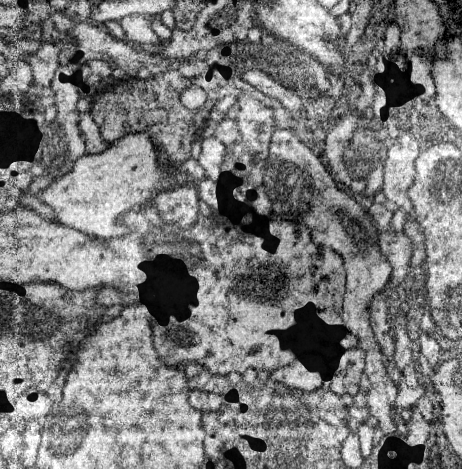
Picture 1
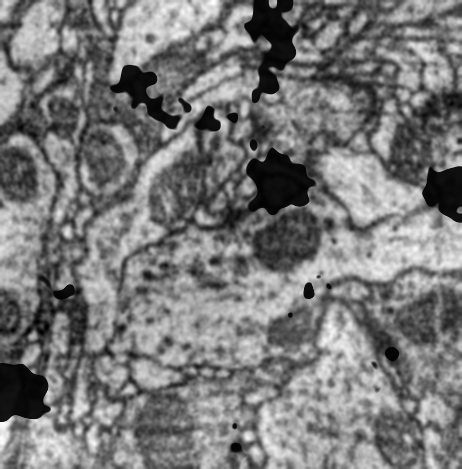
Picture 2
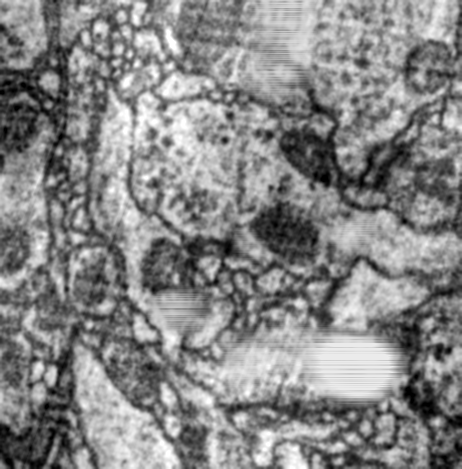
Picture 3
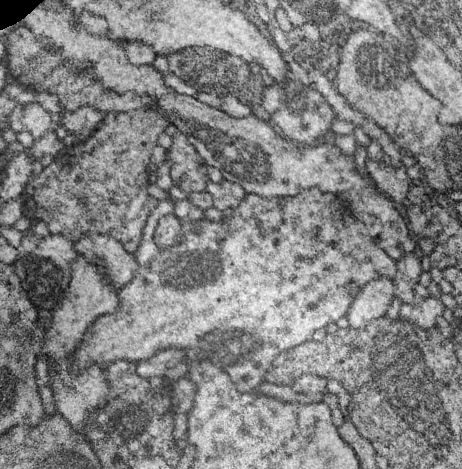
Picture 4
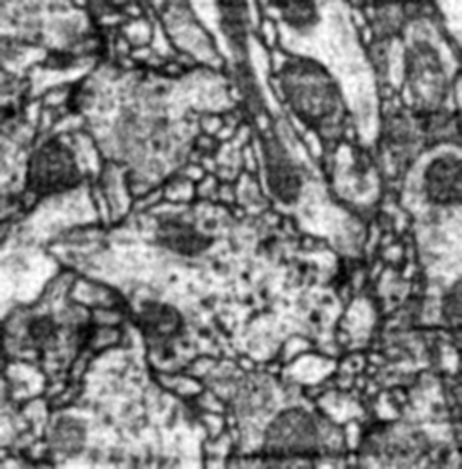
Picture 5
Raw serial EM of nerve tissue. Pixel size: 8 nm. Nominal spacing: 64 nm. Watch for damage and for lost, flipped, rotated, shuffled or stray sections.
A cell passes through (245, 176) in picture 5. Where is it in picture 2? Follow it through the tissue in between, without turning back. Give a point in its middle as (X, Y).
(218, 204)

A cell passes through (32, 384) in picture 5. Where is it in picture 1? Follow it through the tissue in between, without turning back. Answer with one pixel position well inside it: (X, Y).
(33, 406)

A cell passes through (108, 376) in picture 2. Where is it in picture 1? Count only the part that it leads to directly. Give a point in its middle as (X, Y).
(351, 363)

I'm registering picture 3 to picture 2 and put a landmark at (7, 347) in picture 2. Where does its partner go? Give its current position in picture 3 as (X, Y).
(29, 90)

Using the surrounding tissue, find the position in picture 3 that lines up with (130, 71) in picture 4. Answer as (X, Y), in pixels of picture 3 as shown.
(186, 421)

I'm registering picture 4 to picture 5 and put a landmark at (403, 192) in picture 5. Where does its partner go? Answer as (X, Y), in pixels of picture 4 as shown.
(347, 100)

